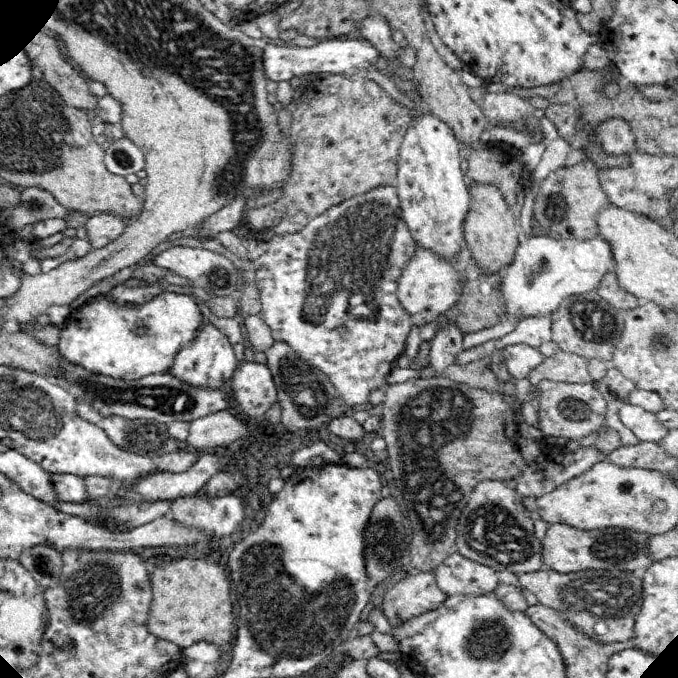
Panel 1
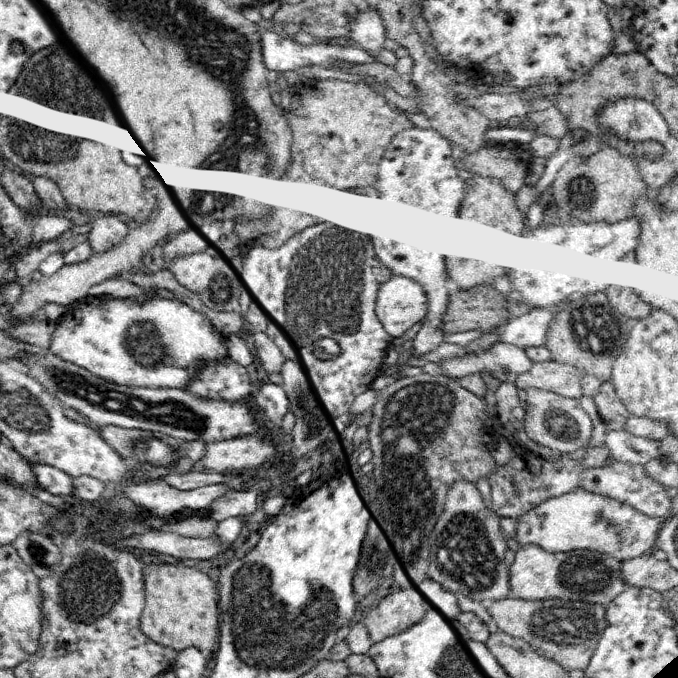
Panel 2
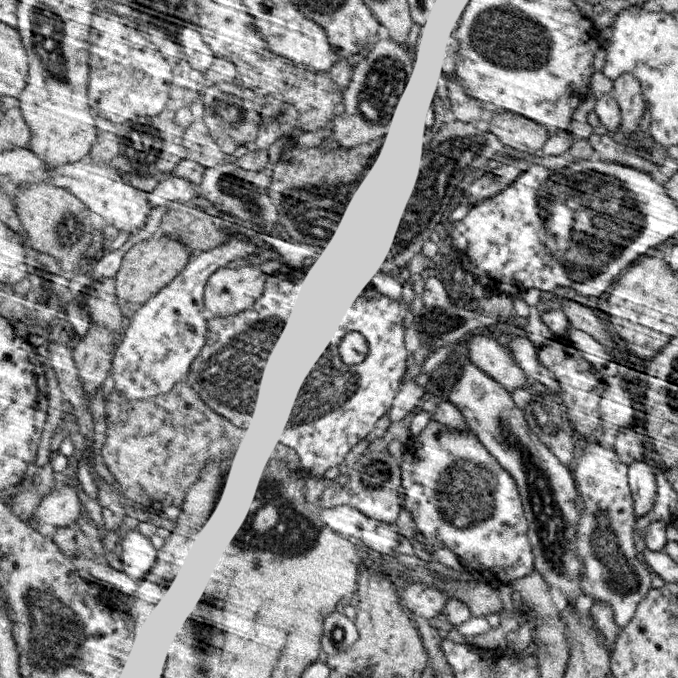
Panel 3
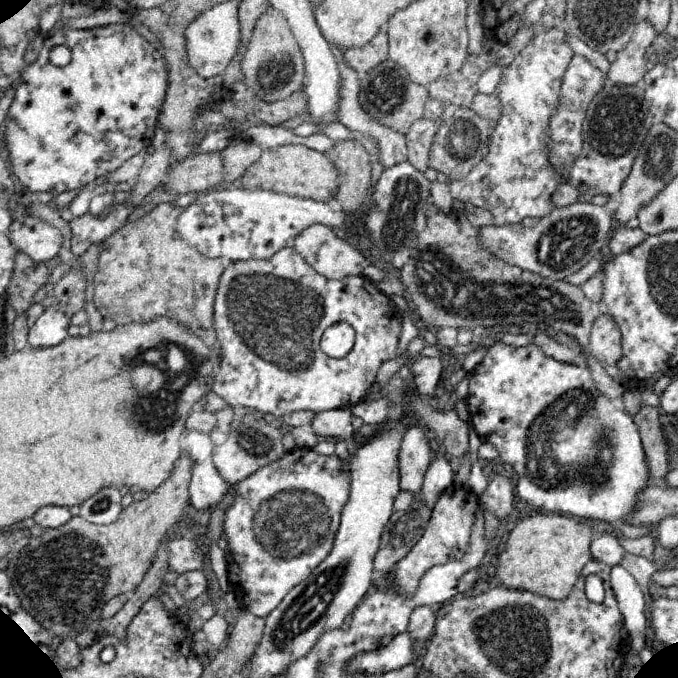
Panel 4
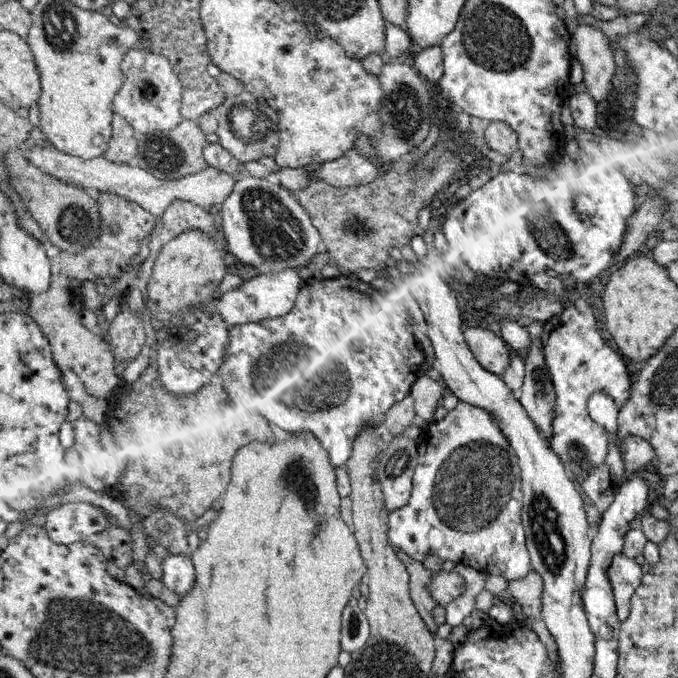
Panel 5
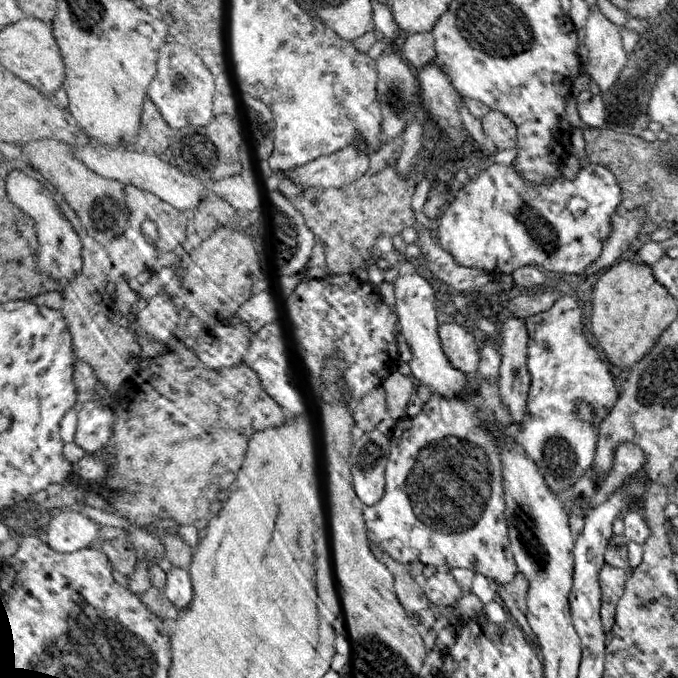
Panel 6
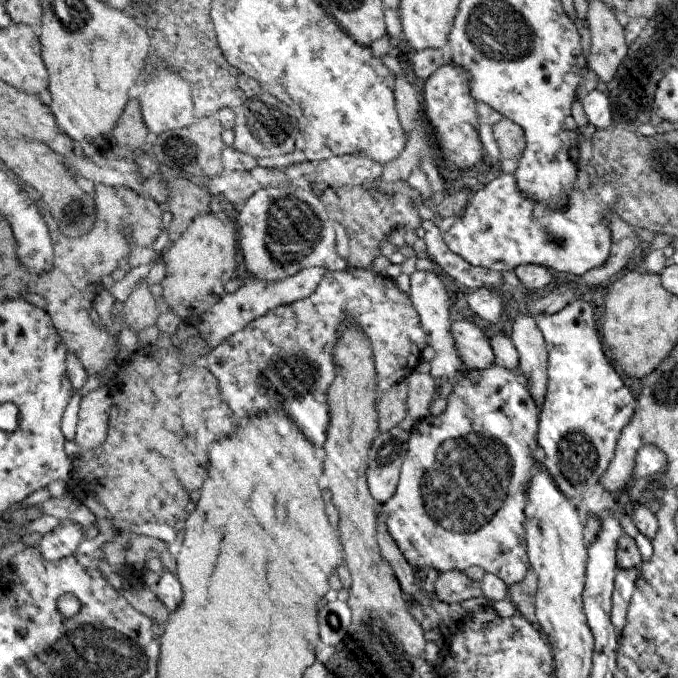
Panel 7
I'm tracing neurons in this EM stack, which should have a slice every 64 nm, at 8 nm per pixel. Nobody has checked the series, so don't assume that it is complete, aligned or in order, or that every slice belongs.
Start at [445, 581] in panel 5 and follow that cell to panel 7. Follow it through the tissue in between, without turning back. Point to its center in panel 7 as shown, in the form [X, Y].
[455, 587]

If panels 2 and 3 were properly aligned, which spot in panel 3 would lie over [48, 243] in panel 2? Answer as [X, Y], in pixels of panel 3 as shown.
[463, 643]

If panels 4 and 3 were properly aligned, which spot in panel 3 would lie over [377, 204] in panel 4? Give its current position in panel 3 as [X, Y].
[228, 217]

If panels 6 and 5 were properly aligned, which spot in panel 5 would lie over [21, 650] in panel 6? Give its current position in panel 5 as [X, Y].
[10, 639]

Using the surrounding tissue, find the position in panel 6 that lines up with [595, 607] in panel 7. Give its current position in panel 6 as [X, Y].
[585, 612]

